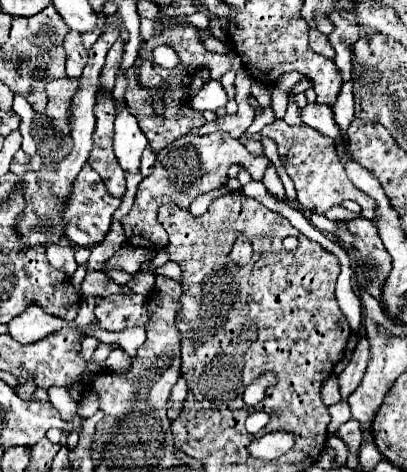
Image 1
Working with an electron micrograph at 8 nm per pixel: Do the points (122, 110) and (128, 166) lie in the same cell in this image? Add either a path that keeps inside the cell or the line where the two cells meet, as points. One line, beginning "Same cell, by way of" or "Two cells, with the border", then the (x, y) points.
Same cell, by way of (126, 138)

